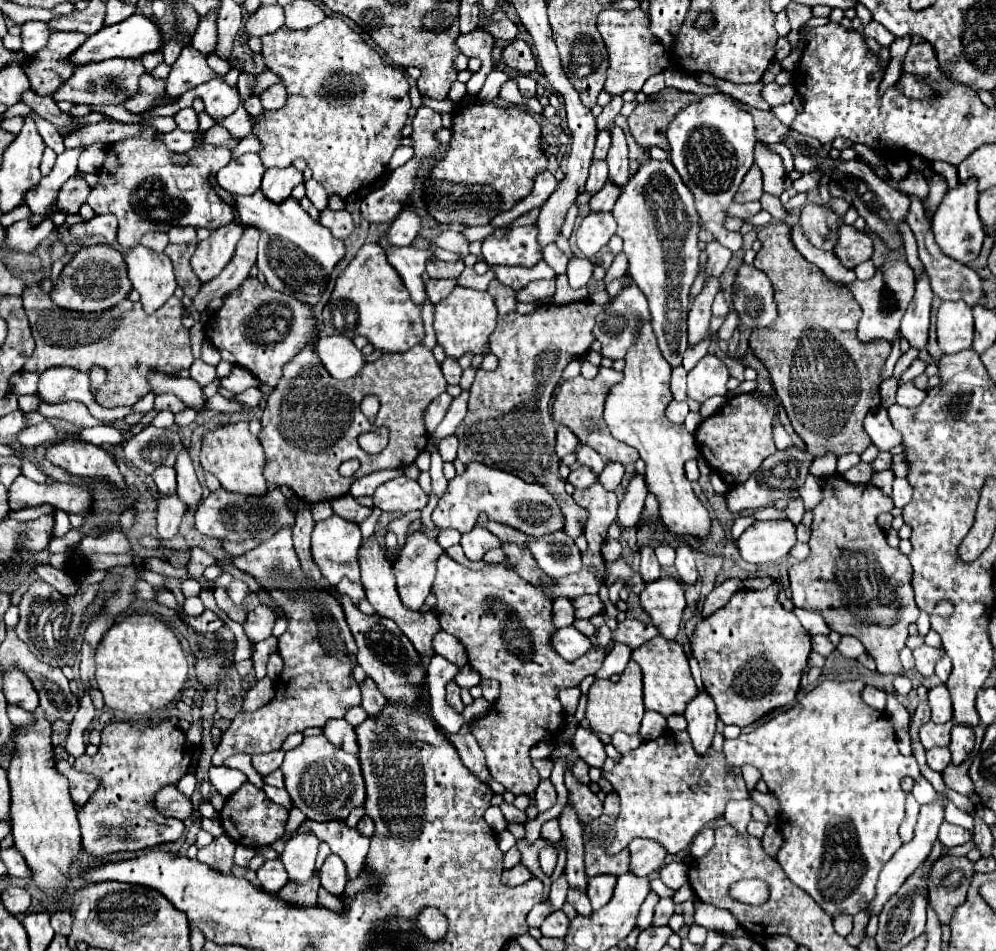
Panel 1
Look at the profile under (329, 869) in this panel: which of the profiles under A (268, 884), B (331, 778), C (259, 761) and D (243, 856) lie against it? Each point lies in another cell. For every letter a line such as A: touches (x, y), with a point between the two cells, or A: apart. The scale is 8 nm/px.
A: apart
B: apart
C: apart
D: apart

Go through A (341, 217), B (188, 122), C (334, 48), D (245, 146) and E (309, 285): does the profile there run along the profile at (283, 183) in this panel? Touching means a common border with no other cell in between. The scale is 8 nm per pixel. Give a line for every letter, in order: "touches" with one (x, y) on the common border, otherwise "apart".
A: apart
B: apart
C: touches (278, 167)
D: apart
E: touches (270, 199)

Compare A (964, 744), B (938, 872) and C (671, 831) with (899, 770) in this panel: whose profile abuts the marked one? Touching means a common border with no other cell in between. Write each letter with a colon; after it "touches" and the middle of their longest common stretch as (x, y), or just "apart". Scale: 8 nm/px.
A: apart
B: apart
C: touches (726, 760)

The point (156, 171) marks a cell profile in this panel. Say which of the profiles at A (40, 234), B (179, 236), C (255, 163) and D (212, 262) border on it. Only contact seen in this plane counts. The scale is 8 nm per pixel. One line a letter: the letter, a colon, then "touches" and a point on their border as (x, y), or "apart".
A: apart
B: touches (183, 226)
C: touches (224, 165)
D: touches (224, 225)

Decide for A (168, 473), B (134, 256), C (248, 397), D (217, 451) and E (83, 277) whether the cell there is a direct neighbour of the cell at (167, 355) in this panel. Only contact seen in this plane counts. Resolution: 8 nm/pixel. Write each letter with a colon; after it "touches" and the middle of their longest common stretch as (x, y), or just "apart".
A: apart
B: touches (156, 309)
C: apart
D: apart
E: touches (84, 312)

